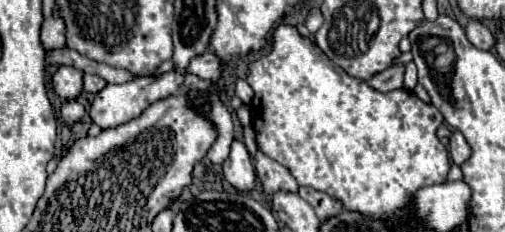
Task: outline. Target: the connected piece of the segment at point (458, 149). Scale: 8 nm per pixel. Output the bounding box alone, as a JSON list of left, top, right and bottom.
[450,131,472,165]

